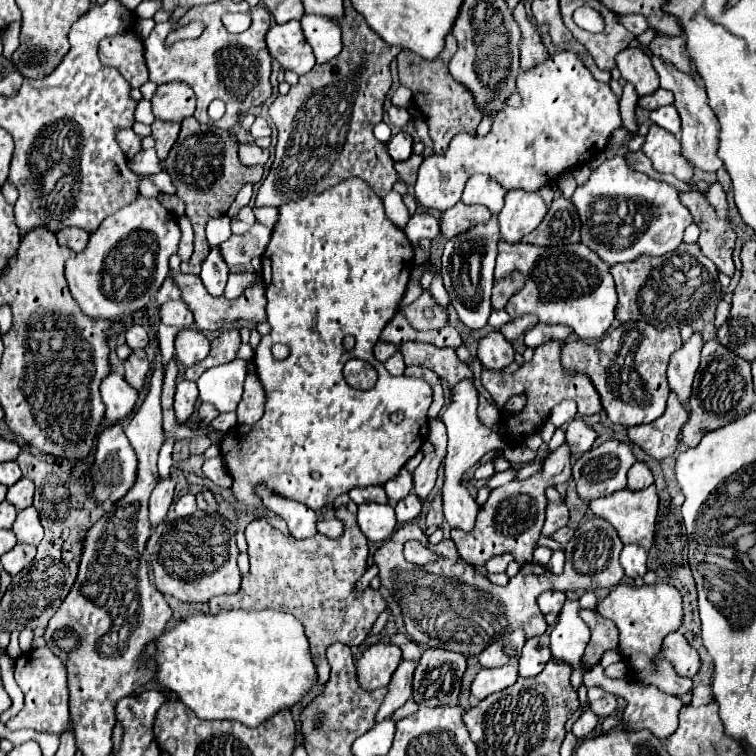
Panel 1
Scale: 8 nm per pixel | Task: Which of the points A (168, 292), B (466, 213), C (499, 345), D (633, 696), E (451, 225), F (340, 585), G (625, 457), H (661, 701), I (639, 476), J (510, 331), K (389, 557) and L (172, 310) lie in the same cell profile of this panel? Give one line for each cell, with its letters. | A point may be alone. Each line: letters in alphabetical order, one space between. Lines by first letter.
A
B E
C
D H
F
G
I
J
K
L

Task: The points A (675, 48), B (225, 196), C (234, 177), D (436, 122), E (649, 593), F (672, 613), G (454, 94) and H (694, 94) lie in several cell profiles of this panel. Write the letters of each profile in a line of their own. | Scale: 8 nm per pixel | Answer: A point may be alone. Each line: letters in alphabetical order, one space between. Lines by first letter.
A
B C
D G
E F
H

